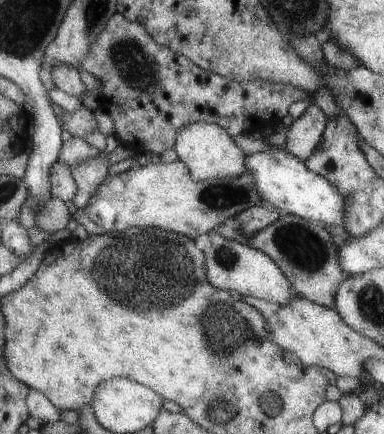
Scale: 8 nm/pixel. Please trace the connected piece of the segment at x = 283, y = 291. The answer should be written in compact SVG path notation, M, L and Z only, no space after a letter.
M212 231L211 246L203 251L206 253L207 275L209 281L216 287L231 293L238 294L241 298L254 297L283 305L290 299L296 298L288 278L284 276L279 264L272 260L260 249L242 244L238 240L229 240L220 236L218 231Z

